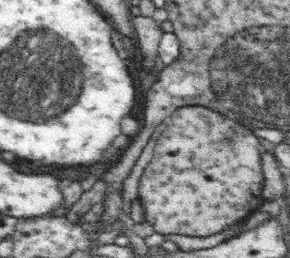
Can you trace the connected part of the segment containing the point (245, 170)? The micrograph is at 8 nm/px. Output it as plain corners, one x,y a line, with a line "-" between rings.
189,106
179,108
172,113
173,122
166,122
167,129
161,133
158,138
157,154
153,158
153,162
146,167
145,174
142,175
139,184
139,199
142,206
146,210
146,220
155,227
155,232
159,234
185,234
185,236
211,236
217,232
227,232
227,228
231,228
231,224
239,224
240,221
246,220
256,212
256,209
264,202
263,193
263,167
261,164
262,157
259,153
259,140
254,135
253,130
245,128
243,125
234,120
225,117
219,112
207,109
203,106

